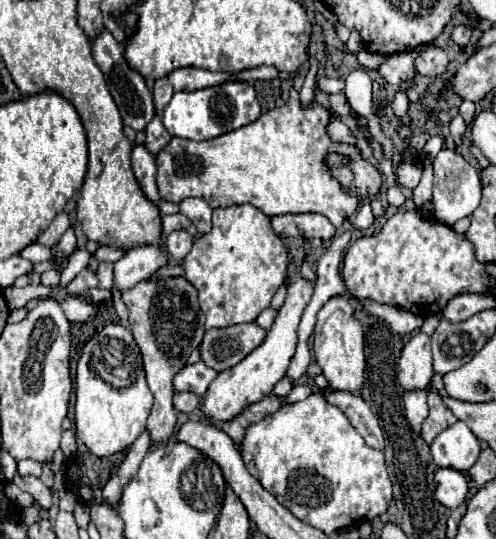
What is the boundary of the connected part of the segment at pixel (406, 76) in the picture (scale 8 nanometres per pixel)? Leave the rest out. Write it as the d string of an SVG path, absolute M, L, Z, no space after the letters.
M421 44L417 46L415 50L411 52L401 52L401 54L391 54L391 56L385 56L385 62L381 62L377 66L377 72L389 82L389 84L395 84L395 86L401 86L403 82L407 80L413 80L415 78L415 58L421 50L429 48L429 44Z

